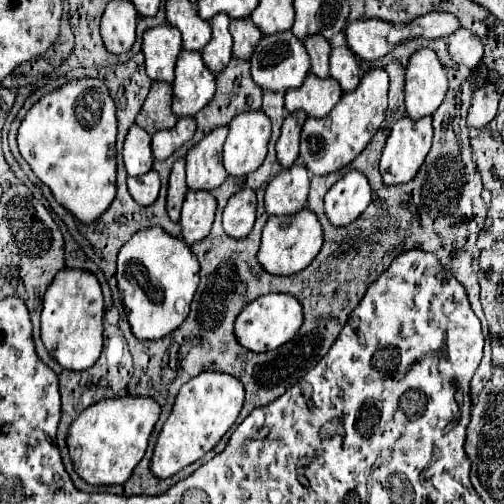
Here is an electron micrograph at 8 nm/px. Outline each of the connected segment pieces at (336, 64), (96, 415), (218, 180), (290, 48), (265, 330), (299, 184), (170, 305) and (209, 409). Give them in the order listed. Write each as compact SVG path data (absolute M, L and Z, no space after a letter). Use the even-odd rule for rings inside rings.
M348 46L332 48L330 54L330 76L340 82L344 92L350 92L360 82L360 68L356 56L350 52Z
M132 396L98 400L98 404L82 410L66 434L66 446L76 474L88 484L124 484L142 460L158 418L160 406L156 400Z
M226 126L216 128L186 154L186 180L188 180L190 190L214 190L226 180L228 172L222 164L222 144L224 144L226 136L228 136Z
M290 30L272 34L272 36L264 36L260 40L260 44L256 46L250 64L252 64L254 82L262 90L272 90L272 92L286 92L290 88L298 88L310 72L308 52L306 52L302 40L298 40Z
M266 294L246 304L246 308L242 308L242 312L236 316L236 322L234 322L234 334L238 344L242 344L244 348L252 352L268 352L292 340L294 334L300 330L300 326L302 326L302 306L294 296Z
M302 160L292 168L278 172L264 192L264 208L270 216L298 214L306 206L306 196L310 188L310 174Z
M150 226L150 228L138 230L120 248L118 272L116 272L120 298L122 298L132 334L136 338L142 338L142 340L160 340L160 338L168 336L170 332L174 332L186 320L186 316L190 312L190 302L194 298L194 292L198 288L198 280L200 280L198 272L200 272L198 258L194 256L194 252L190 250L190 246L184 240L178 240L178 238L170 236L160 226Z
M202 372L190 378L178 392L172 412L162 426L162 432L156 440L154 454L150 460L150 470L160 480L174 476L184 466L200 460L210 452L228 428L236 422L244 404L244 386L234 376L222 372Z

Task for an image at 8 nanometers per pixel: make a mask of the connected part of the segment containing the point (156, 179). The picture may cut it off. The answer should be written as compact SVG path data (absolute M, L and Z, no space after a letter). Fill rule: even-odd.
M150 170L138 178L128 178L128 192L140 206L150 206L158 198L160 190L160 176L158 172Z

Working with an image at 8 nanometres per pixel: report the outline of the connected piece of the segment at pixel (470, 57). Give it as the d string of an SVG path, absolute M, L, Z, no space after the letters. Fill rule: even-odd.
M458 28L450 38L448 38L448 50L450 56L456 64L464 64L470 70L474 70L484 54L482 42L478 40L478 36L474 36L474 32L466 30L466 28Z

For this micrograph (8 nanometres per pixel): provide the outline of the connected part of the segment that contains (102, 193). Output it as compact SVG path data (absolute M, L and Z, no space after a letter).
M98 78L72 80L40 98L18 132L22 158L80 222L90 224L116 196L116 106Z

